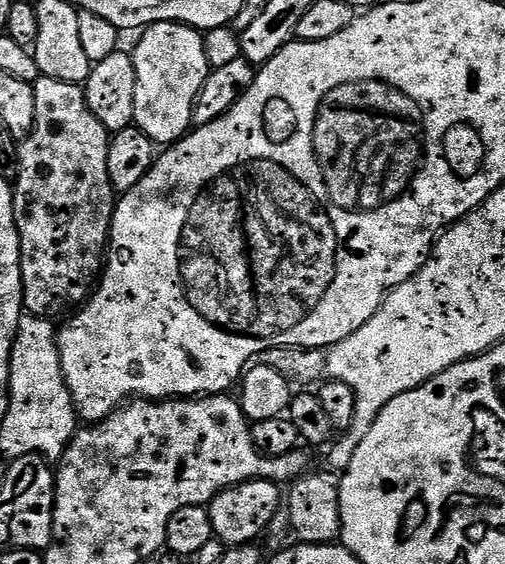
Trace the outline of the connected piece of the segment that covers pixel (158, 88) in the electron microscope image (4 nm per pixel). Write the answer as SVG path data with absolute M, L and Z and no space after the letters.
M170 20L142 29L140 36L143 37L139 45L133 48L137 70L134 127L140 128L156 145L170 146L183 139L192 127L193 106L197 102L197 94L201 94L201 86L205 86L209 65L203 32Z

